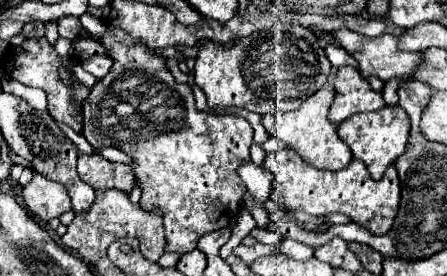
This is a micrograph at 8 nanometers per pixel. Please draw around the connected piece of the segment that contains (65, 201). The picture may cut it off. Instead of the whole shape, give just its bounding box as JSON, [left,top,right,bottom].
[23,174,71,220]

